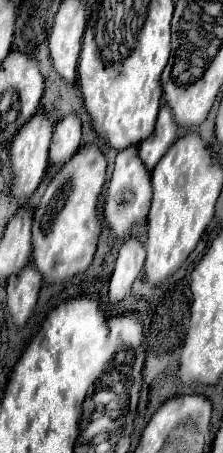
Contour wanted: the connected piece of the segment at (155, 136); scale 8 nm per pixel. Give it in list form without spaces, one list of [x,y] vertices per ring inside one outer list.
[[[163,104],[159,108],[159,116],[157,116],[153,134],[139,144],[139,156],[141,156],[141,160],[149,172],[163,158],[163,154],[175,142],[175,138],[177,138],[175,118],[171,114],[171,108],[167,104]]]

